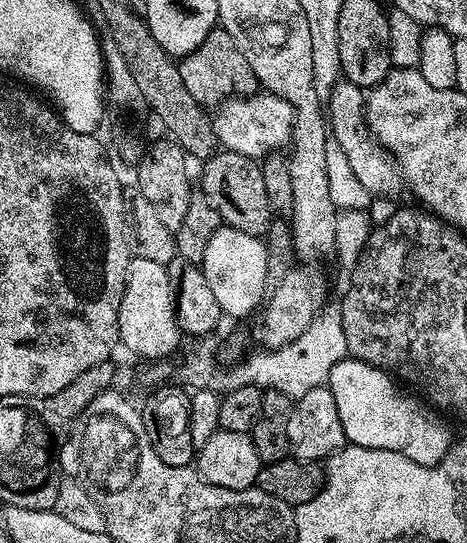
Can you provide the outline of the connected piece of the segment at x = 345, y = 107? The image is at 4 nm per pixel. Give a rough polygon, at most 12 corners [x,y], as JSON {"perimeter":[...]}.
{"perimeter":[[341,79],[330,136],[372,196],[403,189],[399,165],[366,124],[366,94]]}

